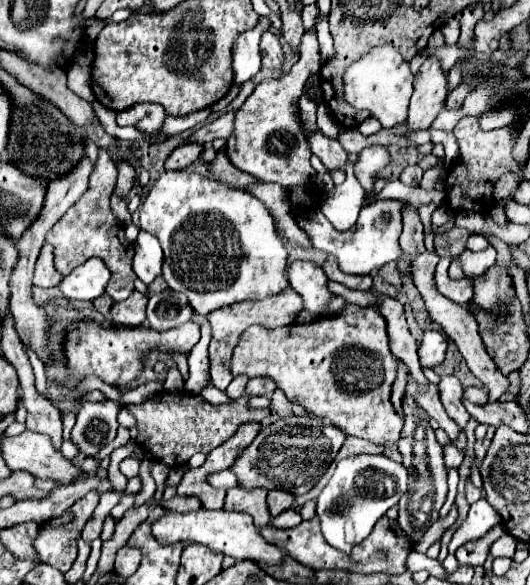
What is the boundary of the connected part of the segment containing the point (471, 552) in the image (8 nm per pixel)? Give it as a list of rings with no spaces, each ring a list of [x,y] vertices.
[[[498,524],[493,527],[489,532],[487,532],[482,538],[460,547],[456,551],[456,557],[460,561],[460,565],[480,565],[484,563],[488,557],[489,549],[492,543],[498,540],[502,535],[506,533],[506,530],[502,524]]]

